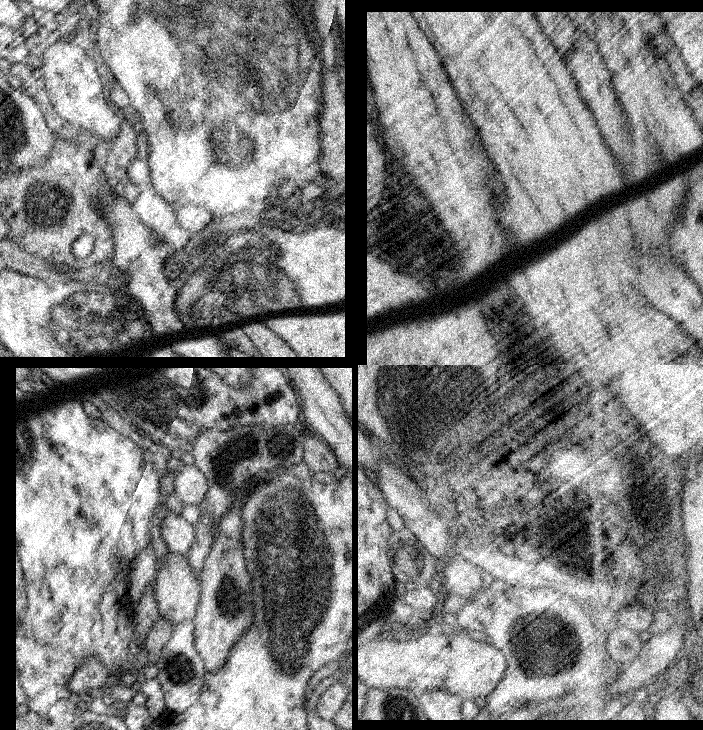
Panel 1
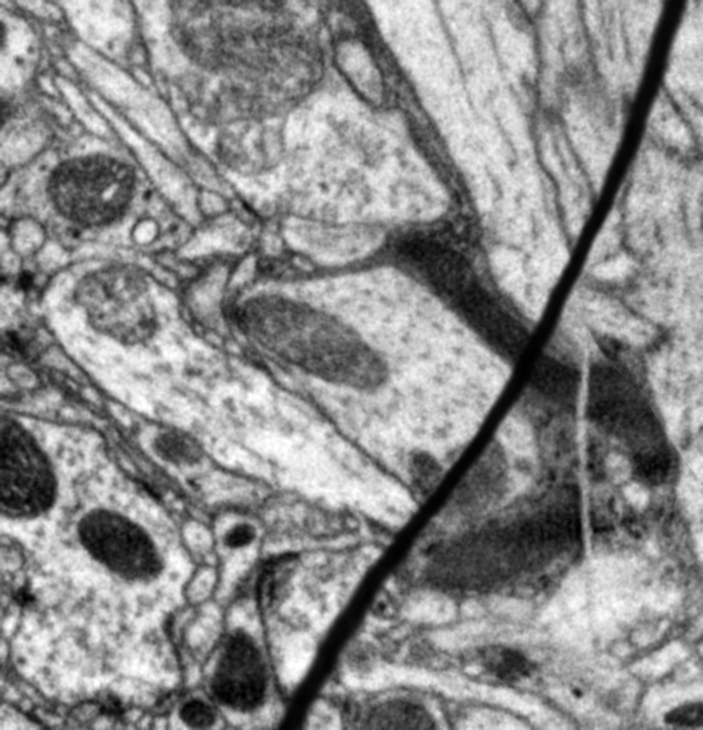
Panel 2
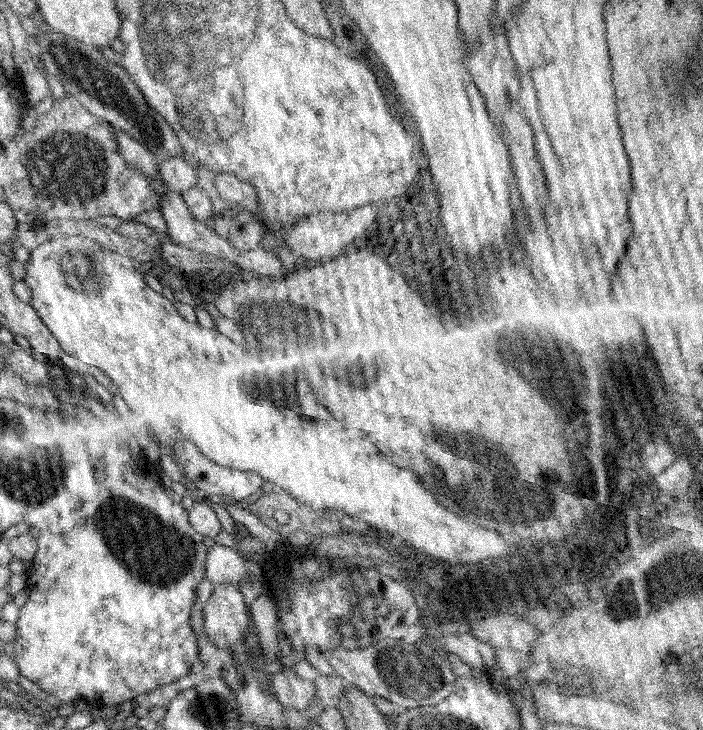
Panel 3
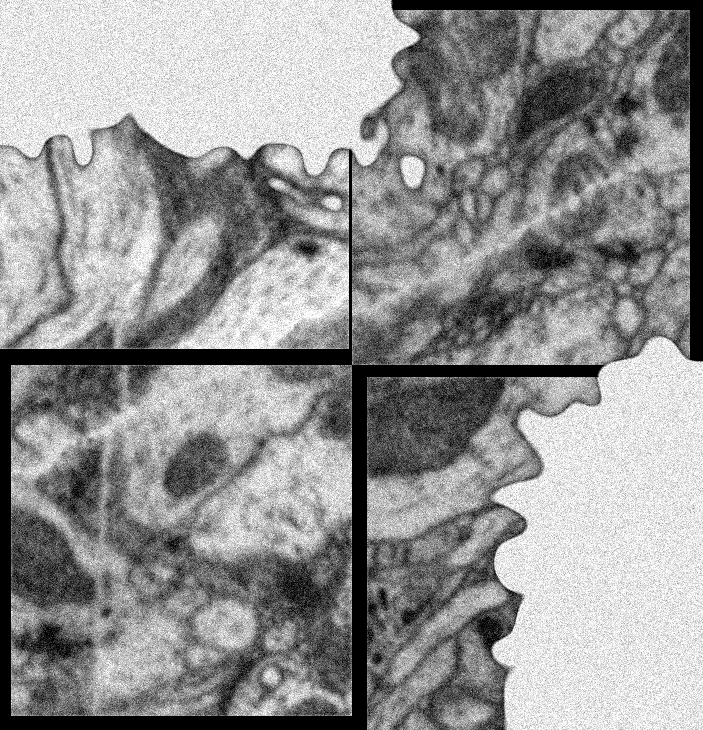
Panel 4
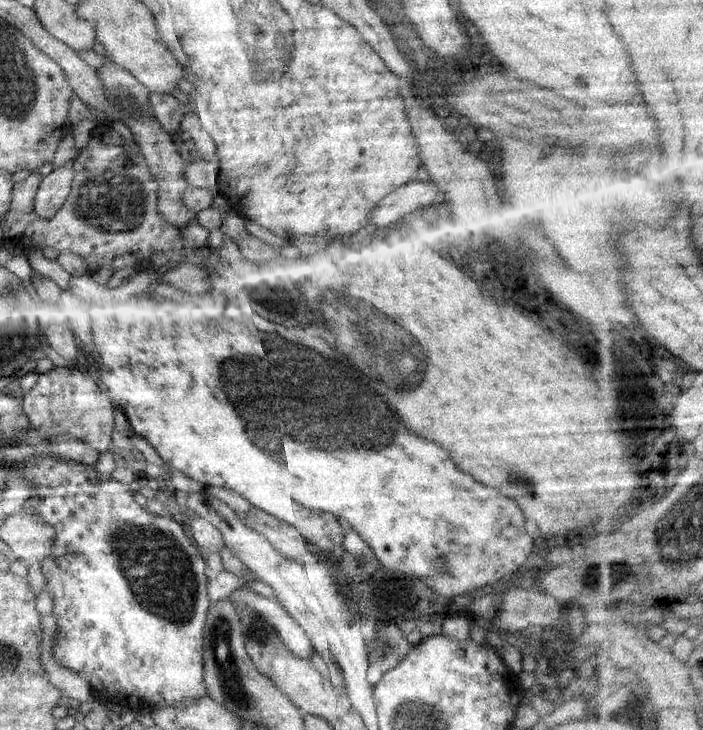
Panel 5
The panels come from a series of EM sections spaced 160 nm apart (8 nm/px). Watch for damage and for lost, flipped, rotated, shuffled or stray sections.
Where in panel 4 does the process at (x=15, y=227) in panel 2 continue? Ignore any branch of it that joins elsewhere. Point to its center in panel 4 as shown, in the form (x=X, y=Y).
(x=645, y=268)

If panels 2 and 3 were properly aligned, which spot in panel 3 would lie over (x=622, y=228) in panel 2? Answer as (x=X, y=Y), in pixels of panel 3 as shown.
(x=617, y=248)

